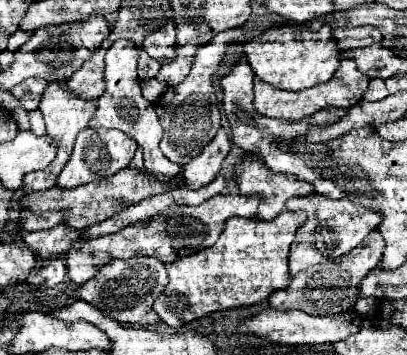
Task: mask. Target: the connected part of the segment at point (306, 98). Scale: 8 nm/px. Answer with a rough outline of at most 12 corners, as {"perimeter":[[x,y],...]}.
{"perimeter":[[343,59],[330,81],[300,92],[254,78],[254,106],[298,122],[362,100],[370,78]]}

